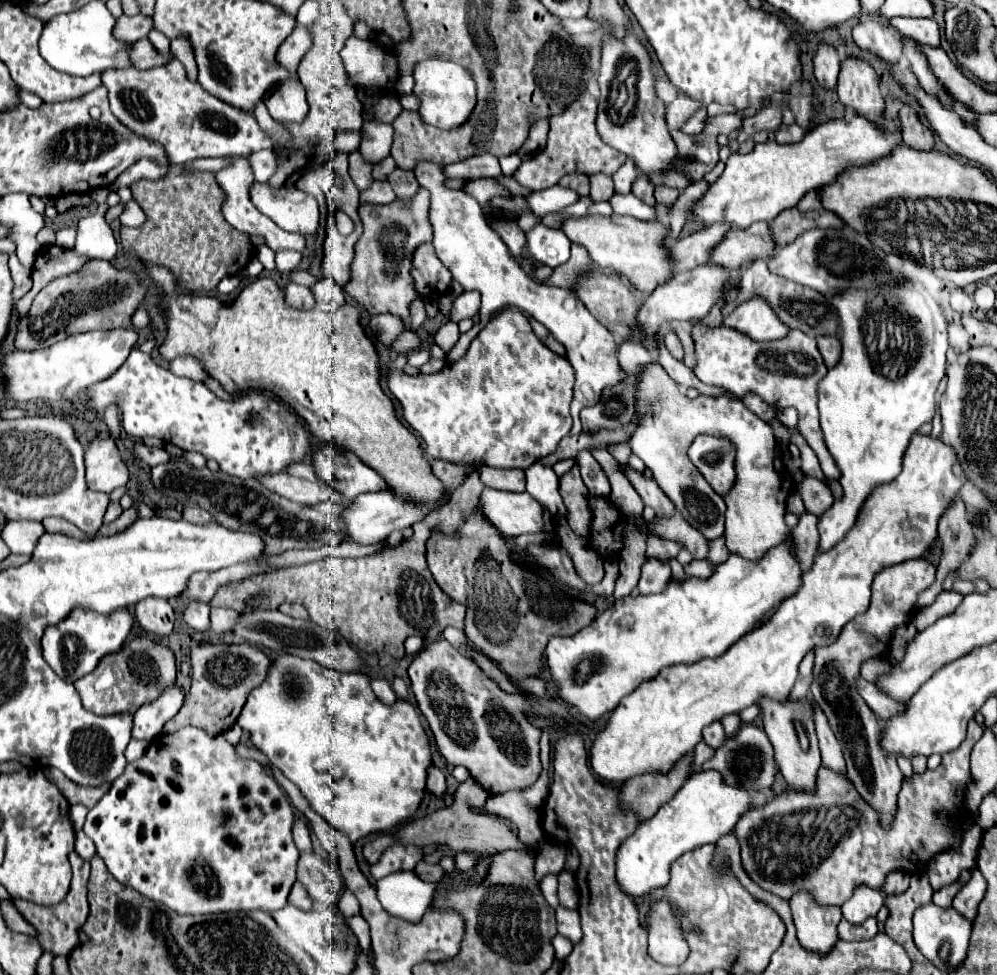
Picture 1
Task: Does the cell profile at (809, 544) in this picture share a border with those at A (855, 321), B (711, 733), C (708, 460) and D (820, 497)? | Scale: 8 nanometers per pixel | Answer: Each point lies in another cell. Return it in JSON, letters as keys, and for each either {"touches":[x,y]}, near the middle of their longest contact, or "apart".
{"A":{"touches":[819,534]},"B":"apart","C":"apart","D":{"touches":[812,512]}}

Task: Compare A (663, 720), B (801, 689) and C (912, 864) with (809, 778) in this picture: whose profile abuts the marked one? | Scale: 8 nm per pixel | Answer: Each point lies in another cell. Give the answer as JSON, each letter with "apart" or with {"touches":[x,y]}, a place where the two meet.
{"A":{"touches":[771,699]},"B":{"touches":[795,701]},"C":{"touches":[804,789]}}

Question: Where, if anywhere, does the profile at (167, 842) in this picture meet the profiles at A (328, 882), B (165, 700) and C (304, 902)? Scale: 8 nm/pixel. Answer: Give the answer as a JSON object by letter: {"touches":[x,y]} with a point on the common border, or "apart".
{"A":{"touches":[296,866]},"B":{"touches":[155,736]},"C":{"touches":[290,890]}}

